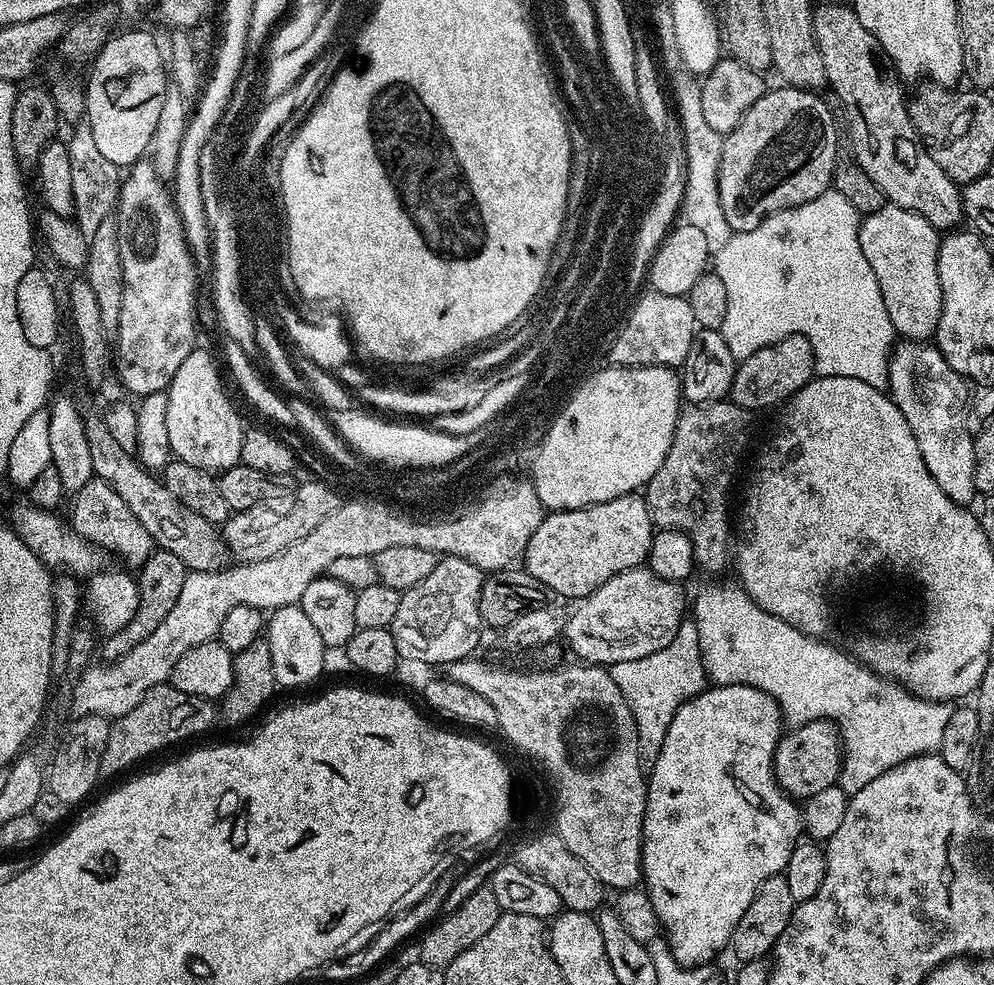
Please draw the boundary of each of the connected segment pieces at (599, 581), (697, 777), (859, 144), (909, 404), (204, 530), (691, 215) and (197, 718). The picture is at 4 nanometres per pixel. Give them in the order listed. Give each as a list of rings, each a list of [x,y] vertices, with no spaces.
[[[640,494],[619,496],[610,502],[591,504],[585,508],[552,510],[545,515],[538,530],[534,530],[534,538],[530,538],[522,557],[522,568],[534,578],[538,578],[538,582],[542,582],[542,586],[548,589],[549,593],[579,602],[585,596],[591,596],[594,590],[598,590],[598,586],[610,582],[610,578],[631,568],[641,567],[647,561],[653,535],[654,525],[648,502]]]
[[[718,684],[715,686],[705,687],[704,691],[698,693],[694,700],[687,700],[684,705],[678,710],[678,714],[674,714],[674,722],[670,722],[670,730],[666,730],[666,738],[662,742],[662,750],[656,755],[655,760],[650,764],[650,775],[647,777],[648,782],[648,797],[646,798],[646,810],[644,811],[644,841],[640,849],[642,850],[642,884],[646,889],[650,902],[653,903],[654,912],[660,920],[660,926],[663,935],[668,941],[668,945],[672,947],[674,958],[678,958],[680,964],[689,966],[704,966],[707,965],[707,960],[712,960],[716,956],[716,952],[720,952],[729,947],[732,943],[732,935],[734,934],[734,926],[738,926],[738,918],[742,918],[742,914],[746,914],[746,906],[750,906],[750,902],[754,898],[754,894],[758,890],[758,886],[762,886],[762,882],[766,882],[766,878],[778,876],[783,873],[786,862],[790,862],[790,854],[794,850],[794,846],[801,843],[802,840],[802,808],[797,801],[780,789],[780,784],[776,781],[774,774],[774,752],[782,735],[782,717],[780,715],[780,707],[778,702],[774,702],[774,698],[770,694],[766,694],[762,690],[758,690],[754,686],[746,686],[745,684]]]
[[[824,4],[821,8],[819,5],[812,13],[812,21],[816,45],[822,54],[822,66],[826,66],[827,87],[836,91],[845,114],[849,116],[848,124],[852,127],[852,136],[856,139],[852,144],[851,159],[878,186],[887,203],[896,204],[914,214],[922,214],[922,218],[926,218],[926,222],[930,222],[930,226],[937,230],[959,229],[964,220],[961,185],[948,177],[946,170],[942,170],[942,166],[934,162],[934,158],[924,147],[907,113],[908,100],[900,89],[901,81],[891,71],[888,73],[884,69],[885,61],[878,51],[874,34],[870,34],[870,30],[866,30],[866,26],[858,22],[858,14],[849,5],[848,8],[844,4]]]
[[[901,339],[893,347],[892,357],[888,360],[888,387],[892,400],[902,410],[902,418],[906,418],[910,430],[914,434],[914,442],[918,442],[918,450],[922,450],[922,462],[926,462],[926,470],[946,490],[946,494],[955,504],[971,505],[971,500],[978,496],[976,486],[976,441],[973,429],[968,429],[968,420],[964,417],[964,407],[968,404],[968,388],[963,376],[959,376],[946,362],[935,343],[922,340]]]
[[[99,411],[87,413],[83,417],[86,440],[89,442],[93,477],[106,482],[130,506],[134,518],[146,526],[146,534],[150,534],[153,545],[157,549],[175,554],[182,558],[189,572],[219,572],[230,564],[228,544],[224,541],[221,529],[215,524],[206,522],[202,514],[194,514],[190,506],[182,506],[170,490],[166,490],[163,479],[156,480],[151,471],[145,470],[139,459],[127,452],[114,437],[110,435],[110,426],[106,426],[103,415]]]
[[[680,70],[680,73],[672,80],[672,88],[676,91],[674,108],[678,113],[680,128],[684,136],[687,161],[686,182],[680,212],[685,223],[697,227],[705,235],[707,252],[709,257],[714,258],[734,234],[726,216],[722,213],[721,199],[718,198],[717,176],[724,149],[724,139],[720,132],[706,126],[706,118],[702,114],[700,84],[693,73]]]
[[[170,682],[154,686],[144,695],[142,702],[130,710],[130,714],[115,717],[111,721],[112,729],[102,754],[100,771],[105,777],[112,776],[154,755],[167,744],[176,744],[179,740],[188,740],[191,736],[210,731],[215,720],[218,720],[218,708],[213,701],[194,694],[182,694],[182,690]]]

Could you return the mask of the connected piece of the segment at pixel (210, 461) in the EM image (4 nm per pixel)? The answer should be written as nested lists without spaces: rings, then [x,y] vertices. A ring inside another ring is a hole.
[[[203,346],[193,348],[192,352],[178,366],[174,378],[166,389],[166,434],[170,434],[172,456],[182,462],[190,462],[190,466],[198,466],[204,472],[219,474],[240,463],[242,454],[242,434],[246,427],[245,421],[240,421],[228,392],[224,389],[224,380],[220,377],[220,368],[216,360]]]

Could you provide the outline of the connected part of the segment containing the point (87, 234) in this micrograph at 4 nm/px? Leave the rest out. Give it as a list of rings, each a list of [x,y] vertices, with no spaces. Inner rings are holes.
[[[86,122],[75,125],[71,138],[67,139],[70,154],[71,192],[75,202],[74,221],[79,226],[82,236],[91,241],[99,226],[109,219],[119,200],[122,172],[119,165],[107,161],[98,151],[94,136]]]

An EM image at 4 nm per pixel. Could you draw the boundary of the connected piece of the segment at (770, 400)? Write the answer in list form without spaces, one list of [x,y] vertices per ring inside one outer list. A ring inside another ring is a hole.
[[[787,336],[786,339],[766,346],[750,354],[750,358],[737,363],[730,400],[739,408],[755,410],[755,408],[774,407],[775,409],[787,402],[795,392],[802,390],[802,386],[809,384],[815,376],[816,363],[810,342],[804,336]]]

